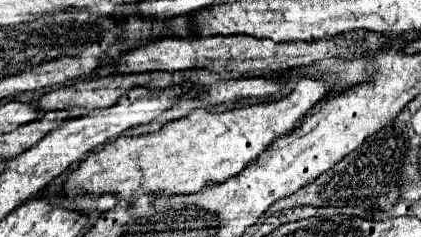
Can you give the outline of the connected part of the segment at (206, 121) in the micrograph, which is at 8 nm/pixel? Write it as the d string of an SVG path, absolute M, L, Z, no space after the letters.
M322 74L320 78L310 78L310 76L300 76L294 90L274 102L262 102L262 104L252 104L236 110L226 110L226 112L208 112L204 108L192 110L186 118L172 120L164 124L158 132L142 134L142 136L120 136L114 142L106 144L100 152L90 154L78 170L70 174L70 178L64 184L64 190L68 196L76 194L104 194L104 192L114 192L120 198L134 198L138 194L146 192L166 192L166 194L194 194L202 190L204 186L210 184L220 184L226 182L228 178L240 174L248 164L256 162L258 156L280 136L290 134L296 124L328 94L328 84L330 76Z

